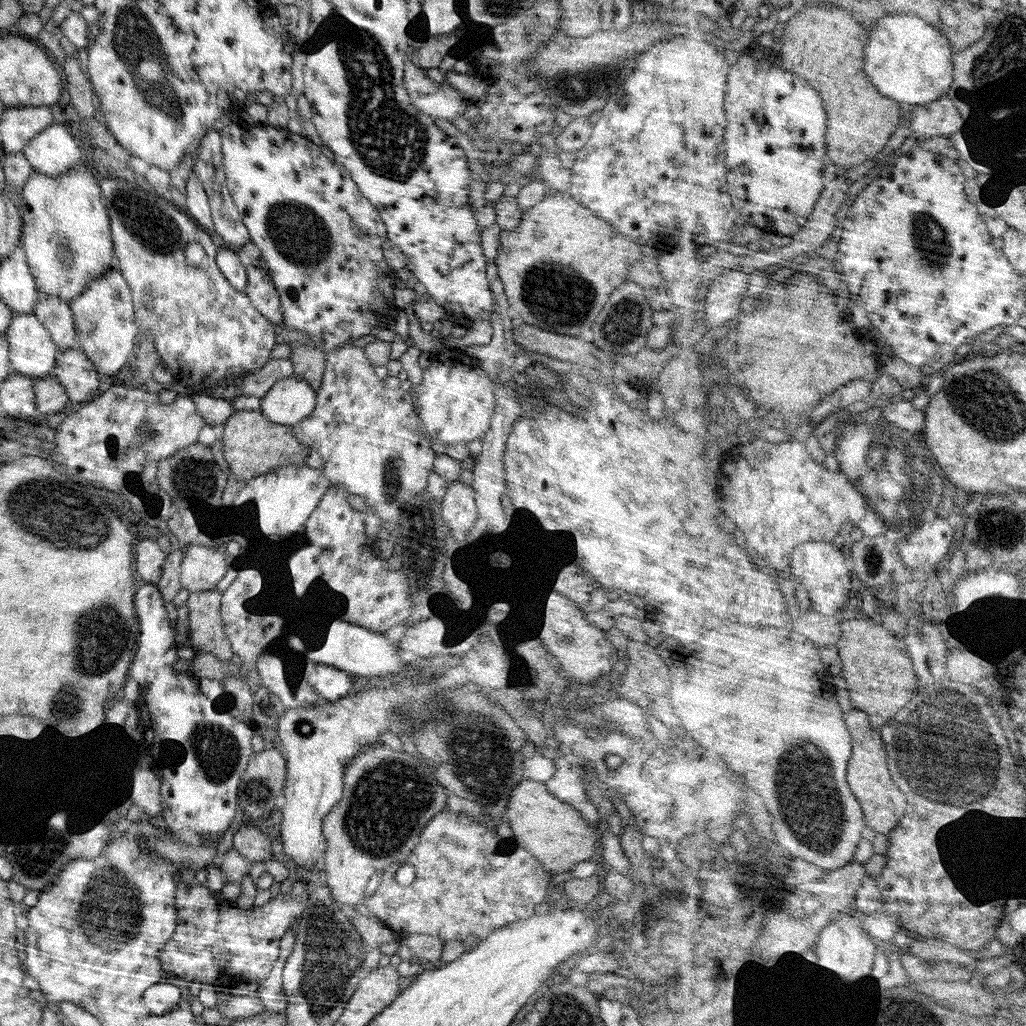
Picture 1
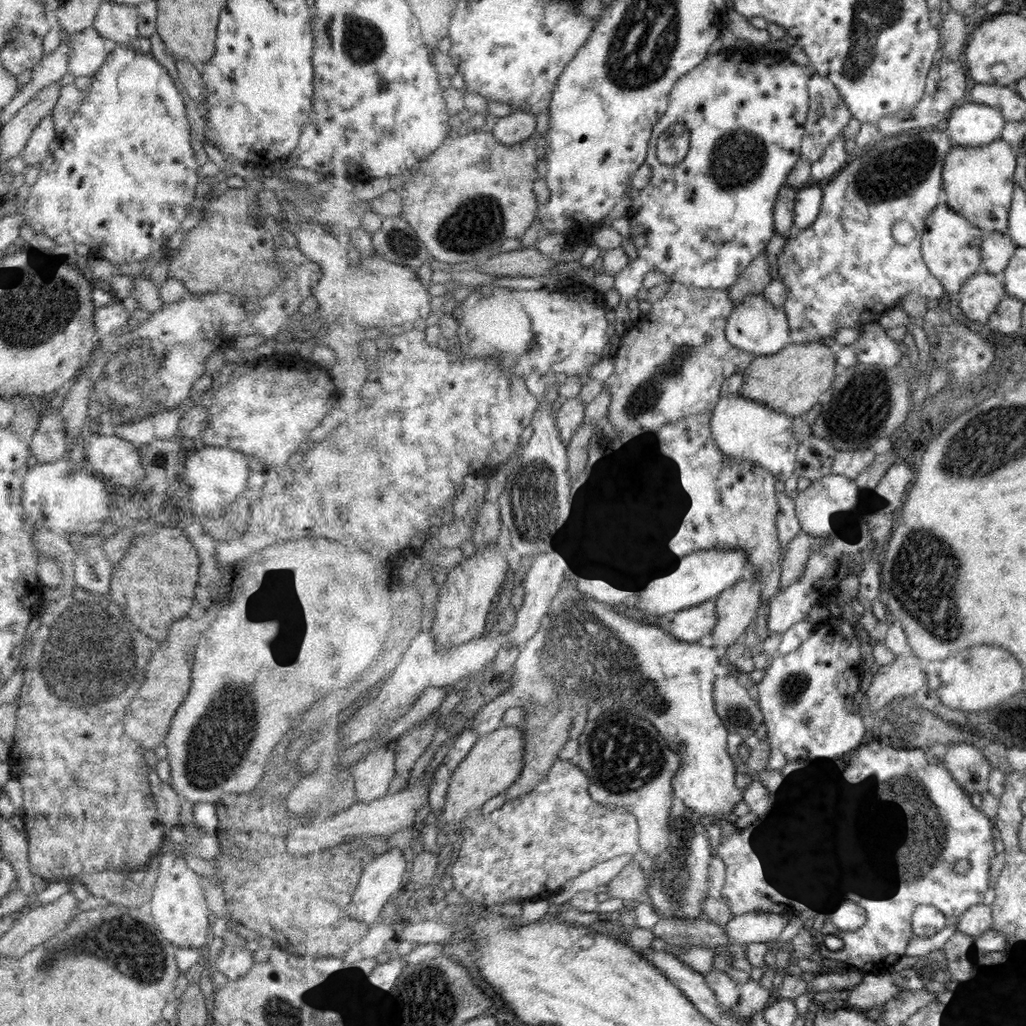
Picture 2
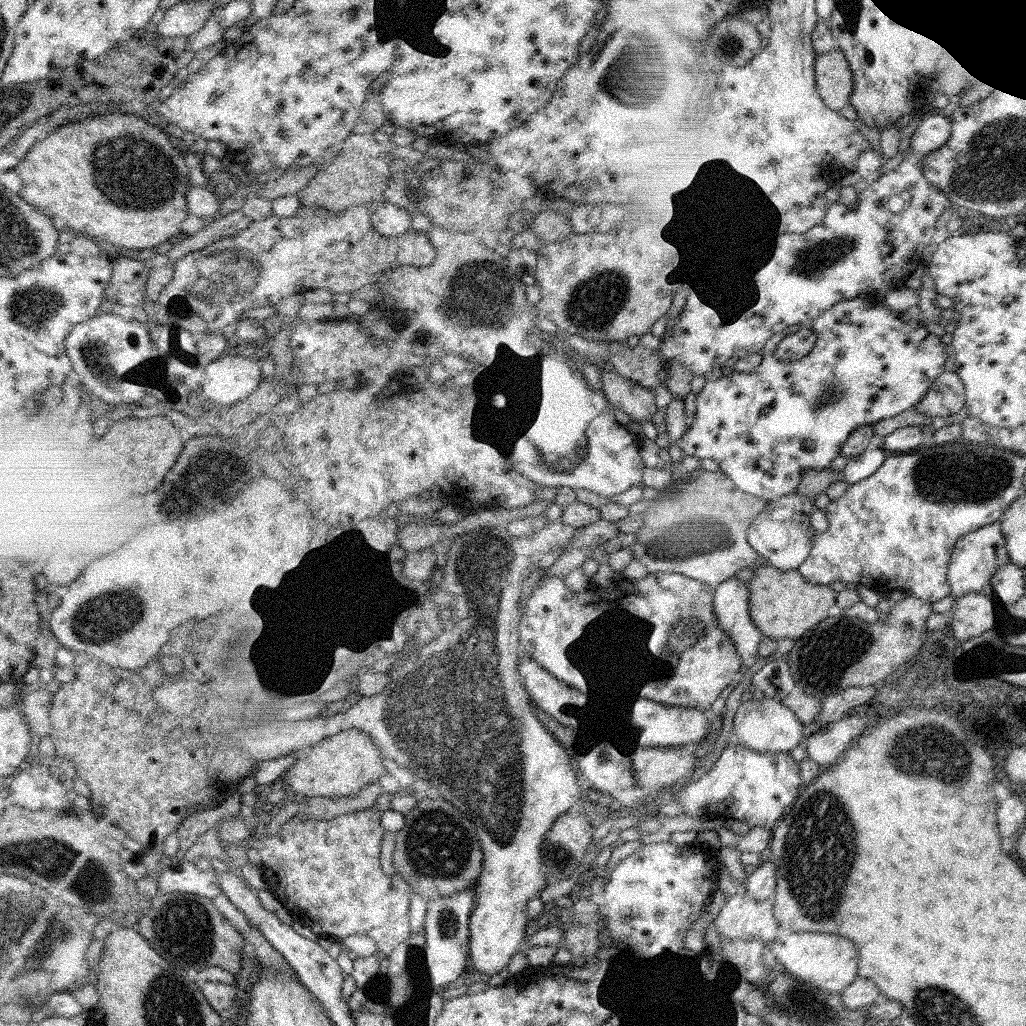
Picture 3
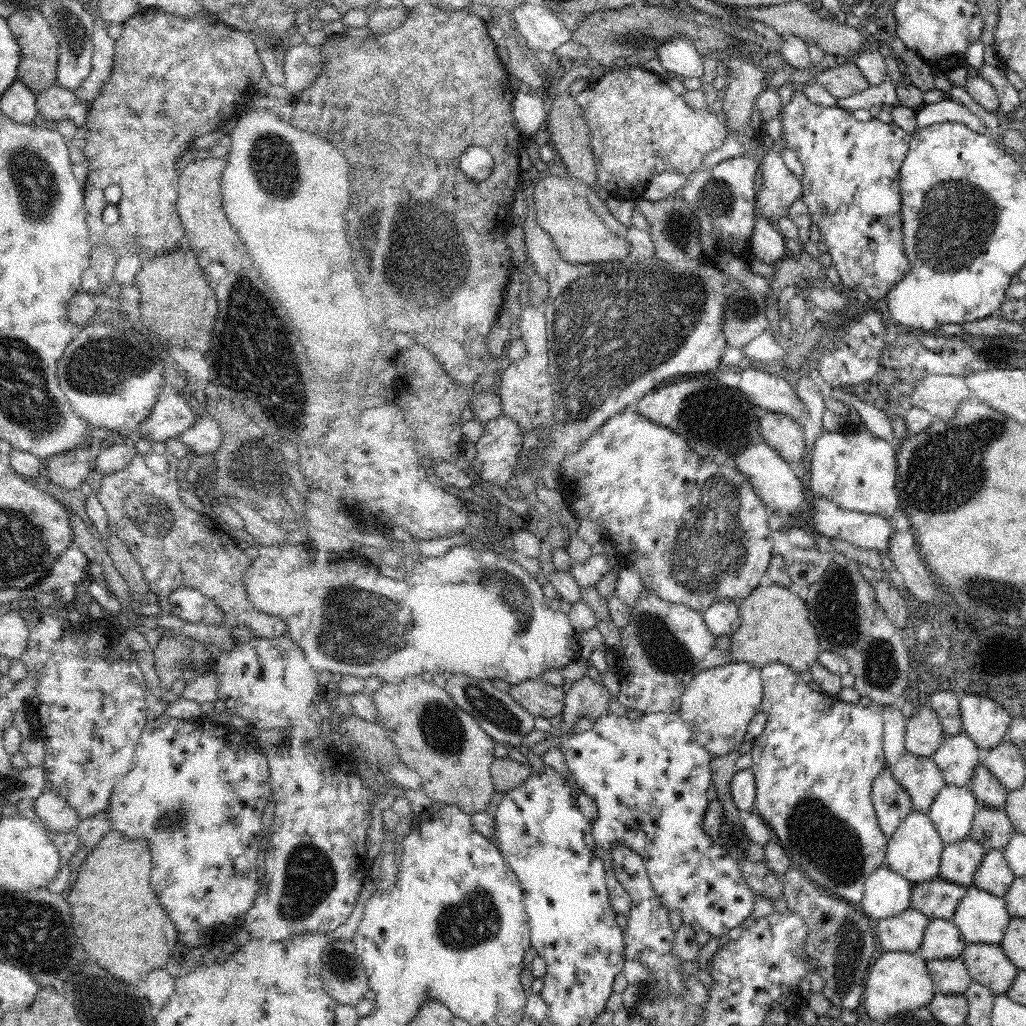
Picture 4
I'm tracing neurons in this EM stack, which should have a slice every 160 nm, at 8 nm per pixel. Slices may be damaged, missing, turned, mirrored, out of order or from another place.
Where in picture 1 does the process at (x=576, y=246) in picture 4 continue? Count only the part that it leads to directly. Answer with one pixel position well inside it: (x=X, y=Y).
(x=552, y=832)

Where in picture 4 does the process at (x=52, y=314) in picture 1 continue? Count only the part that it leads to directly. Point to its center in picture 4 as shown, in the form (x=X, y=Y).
(x=919, y=775)

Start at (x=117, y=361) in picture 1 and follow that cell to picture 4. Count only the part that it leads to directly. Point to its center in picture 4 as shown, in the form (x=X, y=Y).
(x=892, y=804)

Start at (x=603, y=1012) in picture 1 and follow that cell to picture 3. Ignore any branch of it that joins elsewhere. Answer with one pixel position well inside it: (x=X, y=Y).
(x=188, y=878)

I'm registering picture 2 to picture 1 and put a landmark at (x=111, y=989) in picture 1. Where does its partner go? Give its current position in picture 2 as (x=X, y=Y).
(x=900, y=905)

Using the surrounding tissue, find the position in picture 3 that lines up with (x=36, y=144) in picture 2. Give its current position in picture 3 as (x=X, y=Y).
(x=202, y=32)

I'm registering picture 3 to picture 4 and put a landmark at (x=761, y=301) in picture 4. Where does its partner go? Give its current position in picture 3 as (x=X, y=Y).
(x=558, y=856)

